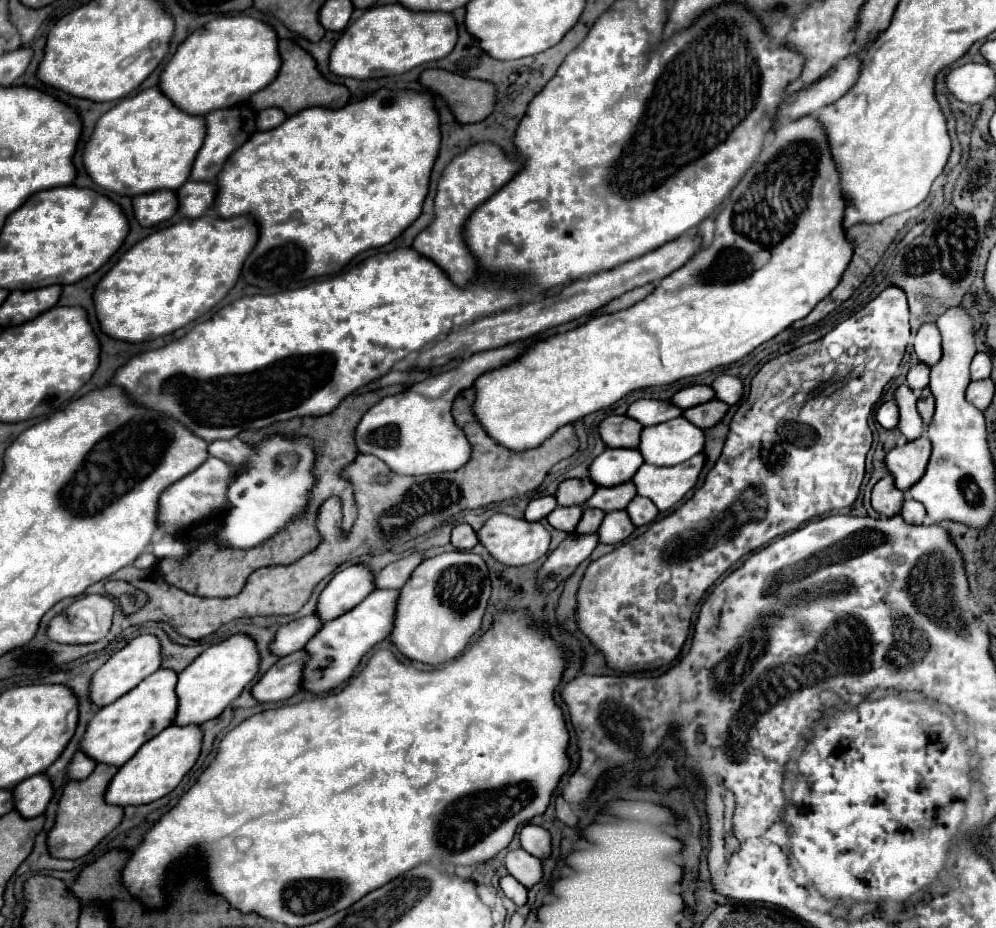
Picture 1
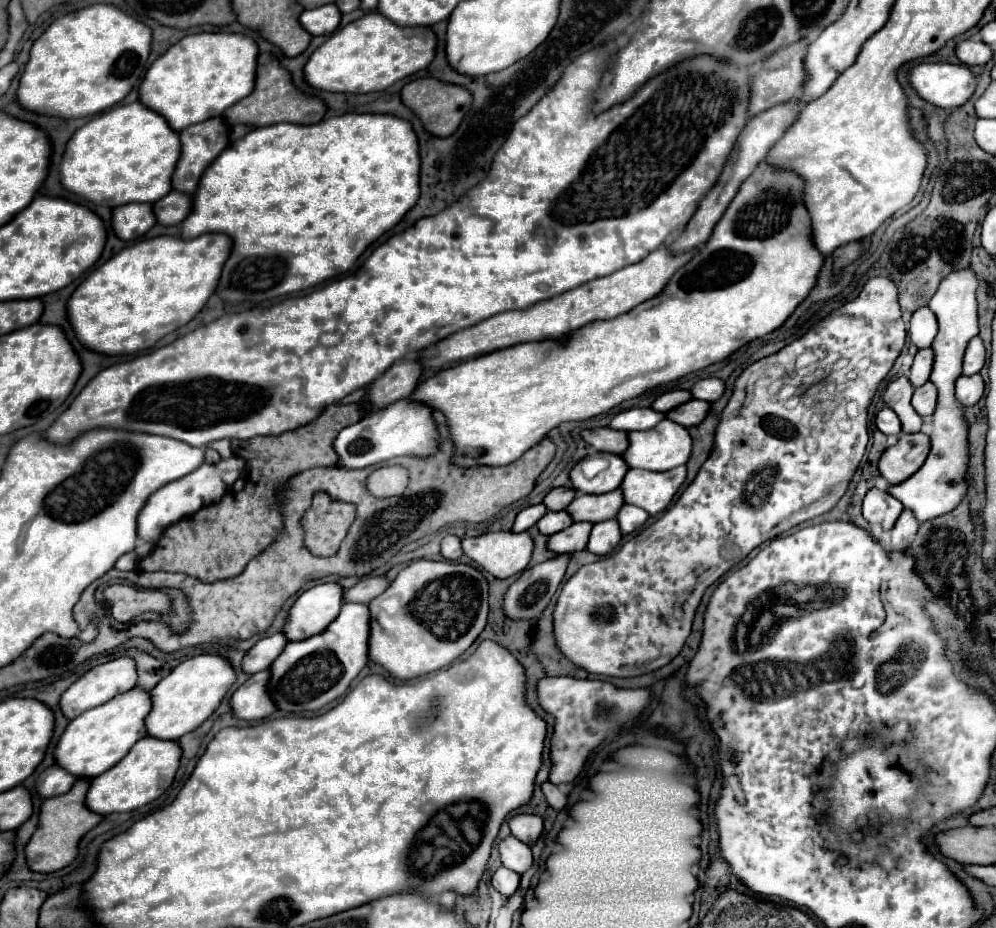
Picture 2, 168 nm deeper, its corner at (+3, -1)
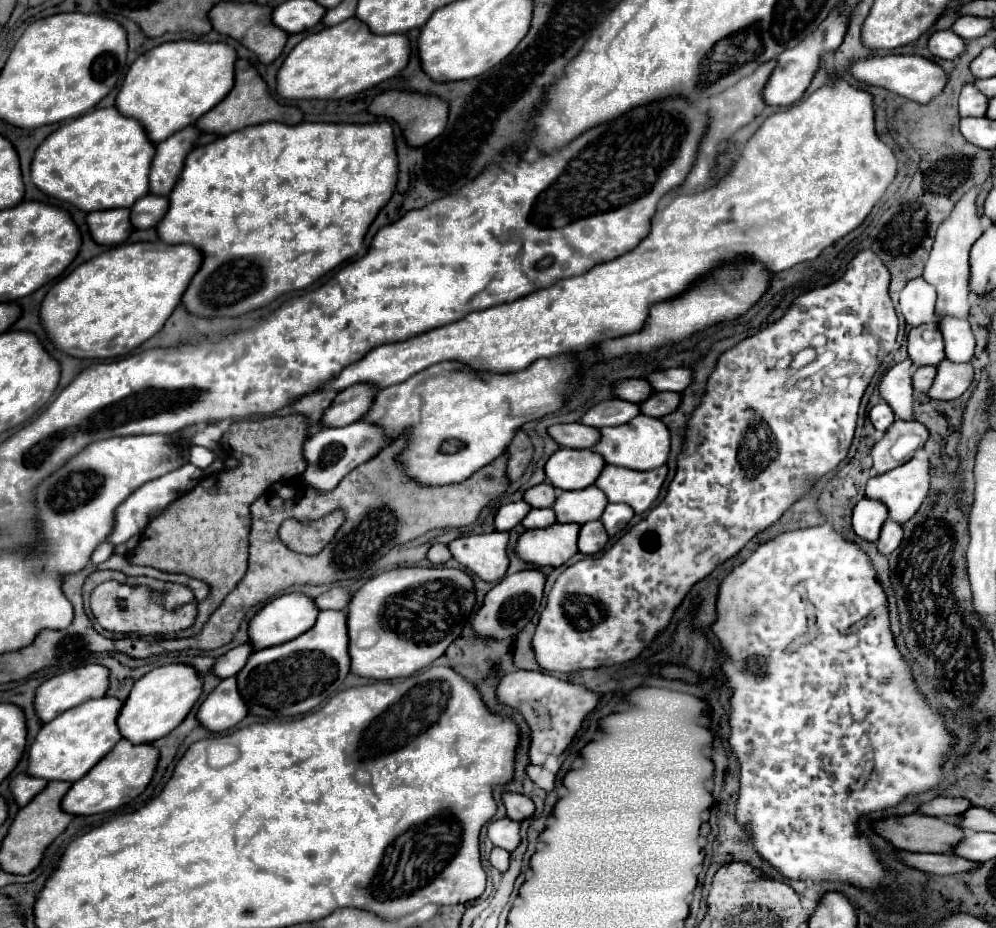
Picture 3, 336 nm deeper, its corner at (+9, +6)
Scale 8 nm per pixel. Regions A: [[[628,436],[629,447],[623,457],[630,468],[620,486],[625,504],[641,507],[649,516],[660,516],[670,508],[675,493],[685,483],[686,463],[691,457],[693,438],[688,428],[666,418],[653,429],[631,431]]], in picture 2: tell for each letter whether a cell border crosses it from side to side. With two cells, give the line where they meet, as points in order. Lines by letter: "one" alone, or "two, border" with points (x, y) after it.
A: two, border (685, 465), (681, 464), (663, 471), (630, 468)

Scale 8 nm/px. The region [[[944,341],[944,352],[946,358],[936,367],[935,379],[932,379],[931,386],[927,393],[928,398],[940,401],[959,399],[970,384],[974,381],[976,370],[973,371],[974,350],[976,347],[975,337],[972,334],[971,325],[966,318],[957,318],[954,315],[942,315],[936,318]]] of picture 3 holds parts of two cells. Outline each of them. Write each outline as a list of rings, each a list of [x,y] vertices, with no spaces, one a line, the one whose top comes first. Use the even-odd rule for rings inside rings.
[[[954,315],[937,316],[936,320],[947,359],[958,363],[973,362],[976,344],[968,320]]]
[[[944,358],[937,365],[935,379],[925,394],[940,401],[959,399],[974,381],[973,365],[973,362],[958,363]]]

